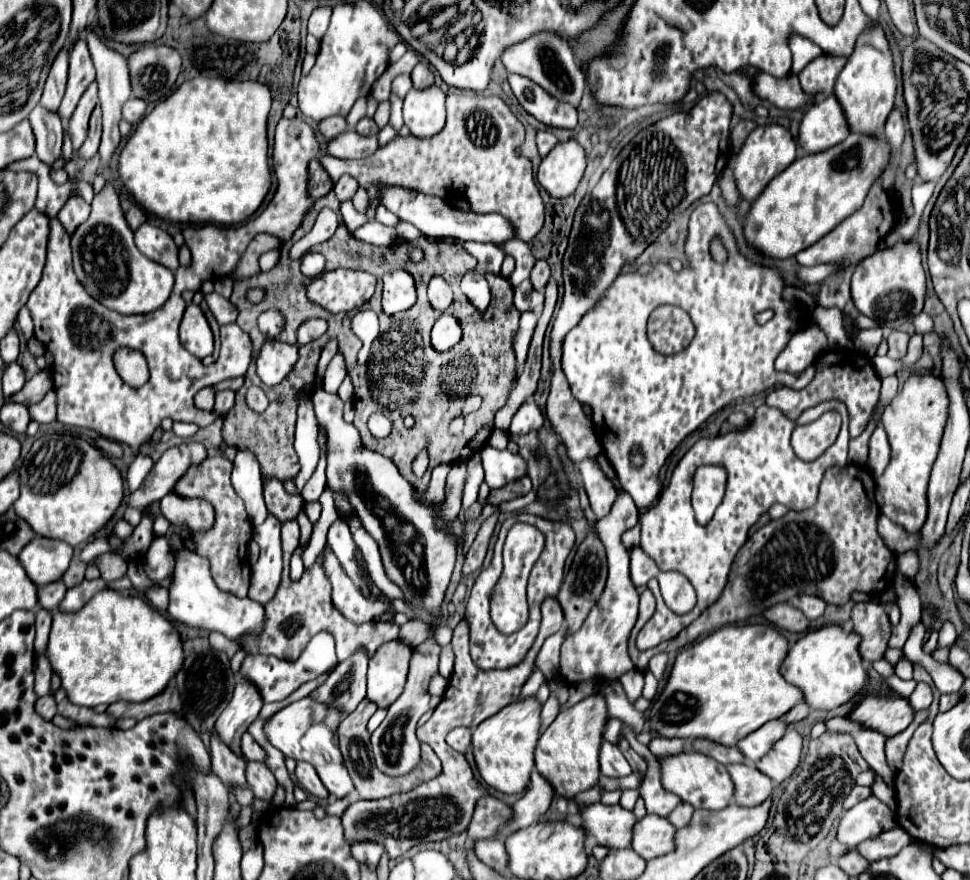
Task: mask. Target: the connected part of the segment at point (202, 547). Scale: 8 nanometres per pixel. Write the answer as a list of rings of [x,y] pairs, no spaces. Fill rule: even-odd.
[[[207,457],[201,465],[189,467],[189,471],[177,481],[175,493],[185,495],[185,497],[203,497],[215,507],[215,527],[211,533],[195,535],[197,541],[197,553],[207,557],[211,563],[211,575],[221,587],[221,591],[229,591],[237,597],[247,597],[249,589],[249,579],[251,579],[251,565],[247,559],[247,545],[253,535],[253,527],[249,521],[249,515],[233,491],[231,485],[231,467],[233,463],[227,461],[225,457]]]

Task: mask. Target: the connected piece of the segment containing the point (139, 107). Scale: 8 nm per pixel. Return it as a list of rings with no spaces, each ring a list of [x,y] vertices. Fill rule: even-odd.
[[[131,97],[125,105],[123,105],[123,119],[129,121],[131,125],[139,123],[141,117],[145,115],[145,109],[147,109],[147,103],[143,99],[135,99]]]

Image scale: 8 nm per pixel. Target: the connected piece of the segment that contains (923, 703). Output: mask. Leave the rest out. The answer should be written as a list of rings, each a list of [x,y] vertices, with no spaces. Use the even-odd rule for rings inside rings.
[[[917,683],[917,687],[915,687],[915,691],[911,693],[911,697],[909,697],[909,703],[911,703],[911,707],[917,711],[917,709],[925,709],[925,707],[929,707],[931,705],[931,701],[933,701],[933,689],[927,685],[927,683]]]

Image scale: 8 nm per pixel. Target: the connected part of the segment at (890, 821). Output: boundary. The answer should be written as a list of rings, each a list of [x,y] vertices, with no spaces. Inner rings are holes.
[[[869,797],[855,807],[851,807],[839,823],[837,839],[849,847],[857,847],[857,843],[865,839],[875,839],[881,831],[897,829],[895,815],[891,809],[881,803],[877,797]]]

